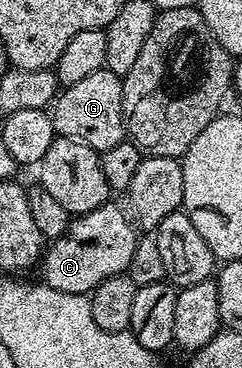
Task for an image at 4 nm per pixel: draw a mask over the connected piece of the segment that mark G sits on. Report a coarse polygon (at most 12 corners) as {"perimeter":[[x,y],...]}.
{"perimeter":[[108,68],[50,105],[57,137],[125,143],[123,79]]}

